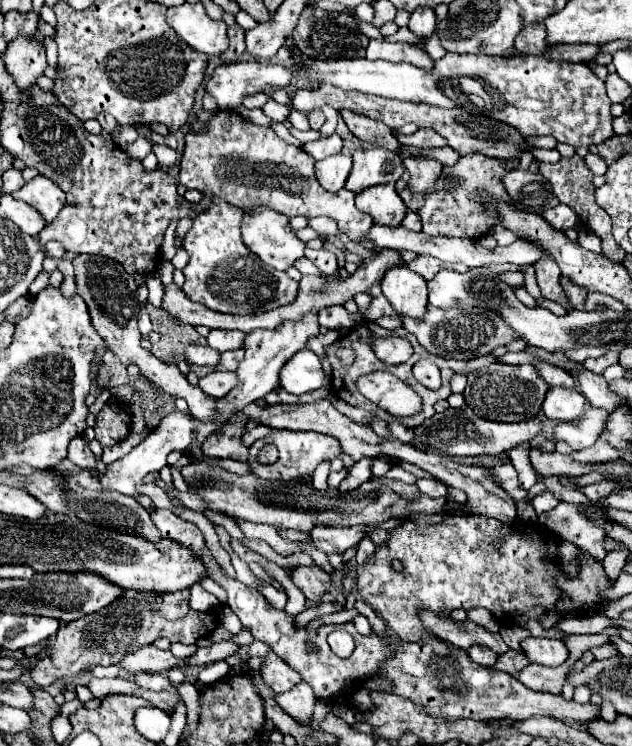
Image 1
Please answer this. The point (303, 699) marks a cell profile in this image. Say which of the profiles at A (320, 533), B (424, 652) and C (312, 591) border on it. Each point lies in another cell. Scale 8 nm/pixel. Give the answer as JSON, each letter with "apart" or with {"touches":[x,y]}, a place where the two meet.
{"A":"apart","B":{"touches":[311,687]},"C":"apart"}

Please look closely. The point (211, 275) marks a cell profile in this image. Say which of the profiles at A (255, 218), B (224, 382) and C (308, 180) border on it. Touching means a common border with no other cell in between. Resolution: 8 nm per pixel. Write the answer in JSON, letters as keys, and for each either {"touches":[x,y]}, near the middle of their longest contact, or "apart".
{"A":{"touches":[253,252]},"B":"apart","C":{"touches":[228,203]}}

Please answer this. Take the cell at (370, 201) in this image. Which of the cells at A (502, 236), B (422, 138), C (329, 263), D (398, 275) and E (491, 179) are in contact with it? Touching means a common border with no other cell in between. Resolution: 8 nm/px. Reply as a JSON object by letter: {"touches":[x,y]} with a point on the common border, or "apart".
{"A":"apart","B":"apart","C":"apart","D":"apart","E":{"touches":[402,200]}}

